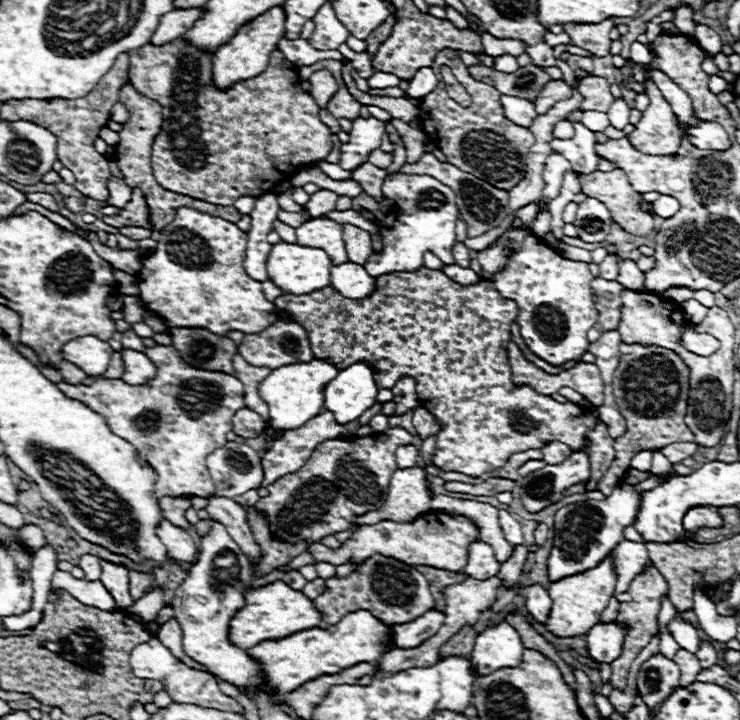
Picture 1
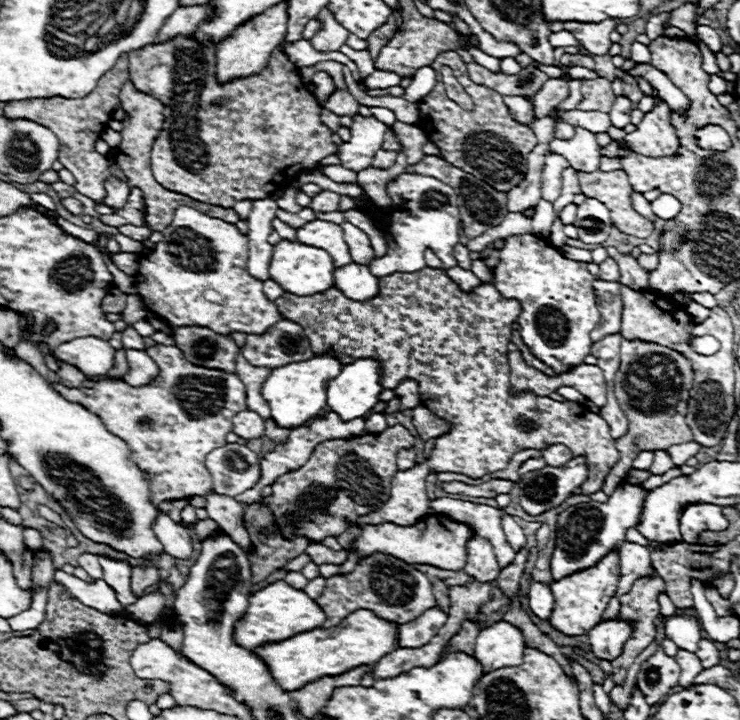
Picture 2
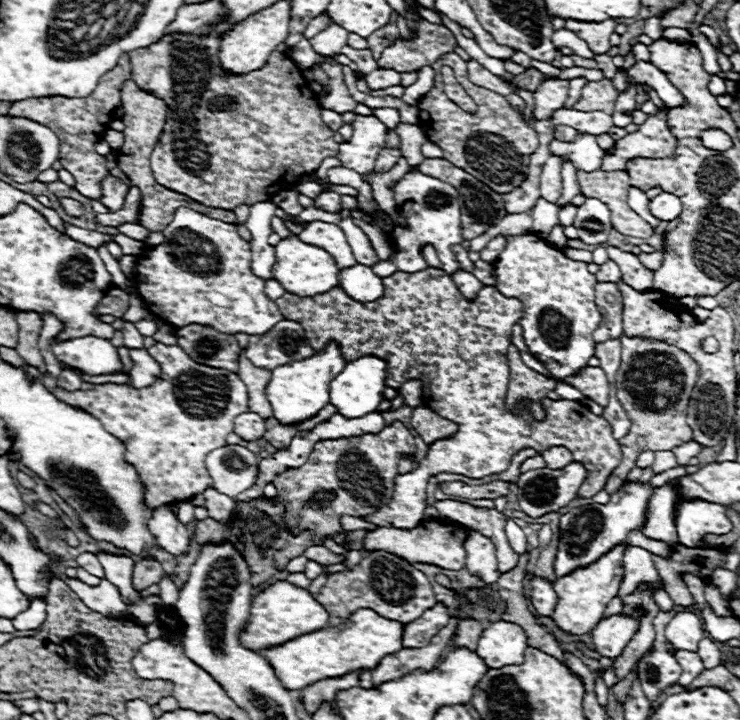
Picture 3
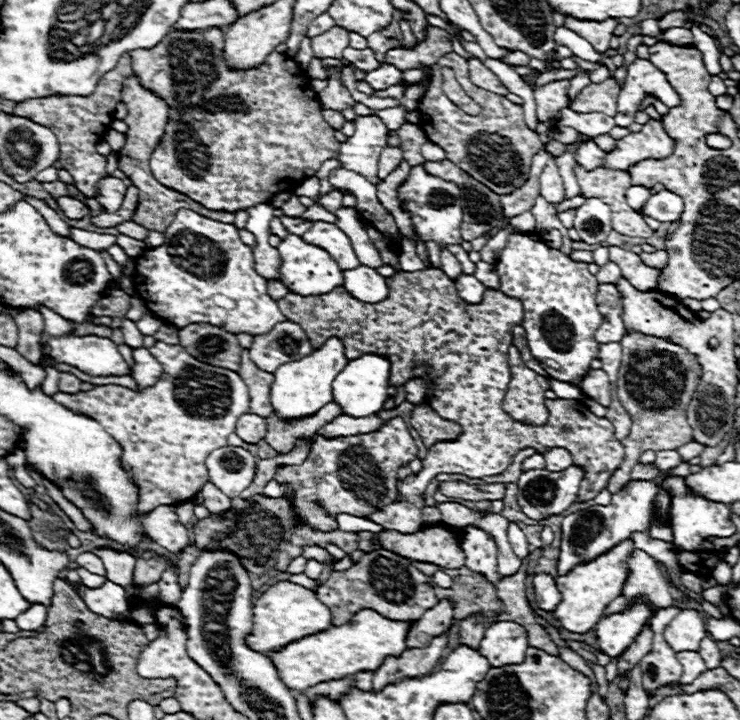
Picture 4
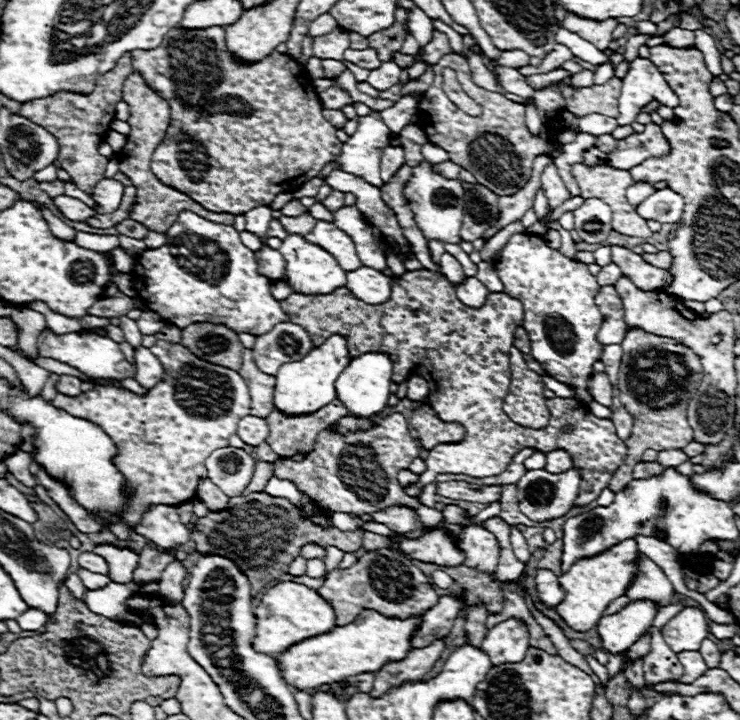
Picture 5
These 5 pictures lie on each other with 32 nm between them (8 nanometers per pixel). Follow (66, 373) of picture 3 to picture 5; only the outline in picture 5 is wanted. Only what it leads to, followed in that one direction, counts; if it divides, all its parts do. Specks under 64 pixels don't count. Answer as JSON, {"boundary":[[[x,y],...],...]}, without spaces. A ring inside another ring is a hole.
{"boundary":[[[60,376],[60,380],[58,380],[58,392],[60,394],[80,394],[82,390],[80,390],[80,384],[82,384],[82,380],[80,378],[76,378],[76,376]]]}

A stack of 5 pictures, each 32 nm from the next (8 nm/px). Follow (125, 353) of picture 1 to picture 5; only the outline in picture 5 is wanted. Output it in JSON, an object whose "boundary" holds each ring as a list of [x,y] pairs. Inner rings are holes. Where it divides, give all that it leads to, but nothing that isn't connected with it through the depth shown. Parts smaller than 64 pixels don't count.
{"boundary":[[[144,346],[136,348],[134,360],[136,360],[134,362],[134,366],[136,366],[136,376],[134,378],[136,378],[136,382],[140,386],[152,388],[152,386],[156,386],[162,380],[164,368],[162,368],[158,358],[148,348],[144,348]]]}

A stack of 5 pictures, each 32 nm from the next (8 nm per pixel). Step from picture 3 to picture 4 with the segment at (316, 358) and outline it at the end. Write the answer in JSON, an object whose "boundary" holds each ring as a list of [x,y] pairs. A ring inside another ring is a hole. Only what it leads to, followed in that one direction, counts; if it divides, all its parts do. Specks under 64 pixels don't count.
{"boundary":[[[330,338],[320,350],[310,356],[288,362],[274,372],[274,382],[270,386],[270,402],[274,412],[284,420],[296,420],[316,414],[322,406],[332,402],[332,382],[346,368],[348,360],[344,356],[344,344],[338,338]]]}

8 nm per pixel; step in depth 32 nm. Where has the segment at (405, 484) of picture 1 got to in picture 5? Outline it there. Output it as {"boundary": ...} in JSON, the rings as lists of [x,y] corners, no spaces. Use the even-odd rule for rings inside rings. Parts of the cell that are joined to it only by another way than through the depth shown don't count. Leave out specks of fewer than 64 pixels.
{"boundary":[[[416,270],[394,276],[392,294],[388,302],[382,302],[380,306],[360,302],[348,294],[346,288],[336,288],[332,294],[318,296],[290,294],[286,300],[280,300],[280,306],[284,306],[284,312],[292,322],[308,330],[314,346],[320,346],[332,334],[344,334],[352,358],[368,352],[388,354],[394,364],[392,381],[396,384],[414,374],[422,376],[430,386],[428,400],[436,416],[444,422],[458,422],[466,428],[466,438],[462,442],[440,444],[428,452],[428,458],[424,460],[426,472],[418,476],[420,480],[416,484],[404,488],[412,498],[418,498],[424,486],[440,472],[466,474],[472,478],[496,476],[522,448],[534,448],[540,452],[562,448],[572,454],[574,466],[584,476],[590,476],[584,478],[588,484],[582,486],[584,490],[578,492],[574,502],[576,506],[584,506],[596,500],[626,458],[626,446],[616,436],[614,424],[596,418],[578,400],[546,398],[550,424],[540,430],[524,428],[504,414],[502,400],[510,386],[508,348],[512,348],[516,326],[522,326],[524,320],[522,302],[504,292],[488,292],[484,306],[472,308],[458,300],[454,284],[450,284],[444,274]],[[592,472],[600,472],[600,478],[594,480]],[[388,506],[388,510],[382,510],[380,514],[372,514],[372,520],[378,524],[386,524],[394,532],[402,532],[402,534],[422,528],[416,510],[408,506]]]}

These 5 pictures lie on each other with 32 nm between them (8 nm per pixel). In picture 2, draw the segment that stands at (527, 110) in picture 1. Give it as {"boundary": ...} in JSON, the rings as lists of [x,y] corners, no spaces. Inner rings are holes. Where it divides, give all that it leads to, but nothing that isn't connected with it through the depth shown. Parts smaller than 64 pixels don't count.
{"boundary":[[[504,96],[504,102],[506,102],[510,114],[512,114],[519,123],[528,126],[528,124],[536,118],[536,116],[534,116],[532,103],[525,98],[521,96]]]}

